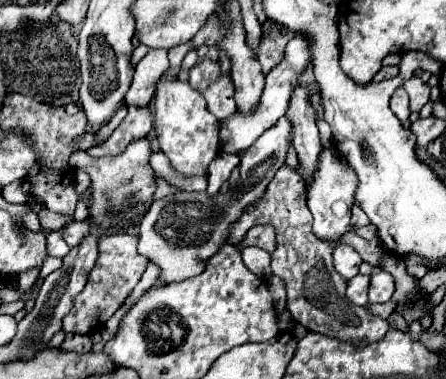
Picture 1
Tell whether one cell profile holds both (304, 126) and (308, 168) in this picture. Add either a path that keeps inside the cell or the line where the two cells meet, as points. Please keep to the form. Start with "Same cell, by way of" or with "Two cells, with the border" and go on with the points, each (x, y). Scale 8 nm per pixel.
Same cell, by way of (309, 164)

